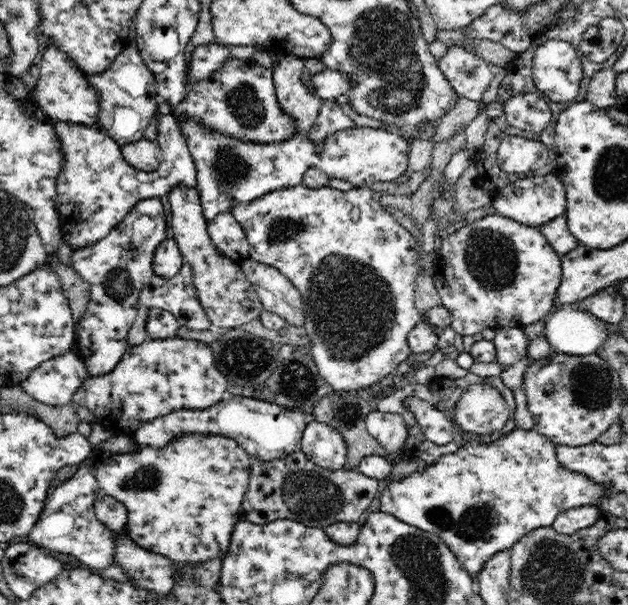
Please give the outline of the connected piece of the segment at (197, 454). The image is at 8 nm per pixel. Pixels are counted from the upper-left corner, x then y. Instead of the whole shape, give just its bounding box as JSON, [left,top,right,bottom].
[26,434,251,583]

